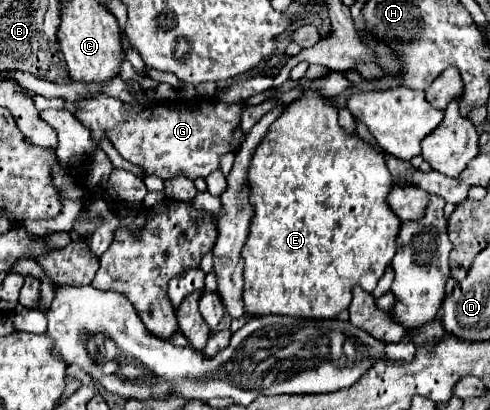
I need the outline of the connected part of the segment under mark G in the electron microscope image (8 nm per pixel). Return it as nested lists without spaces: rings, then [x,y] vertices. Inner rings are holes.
[[[97,94],[79,100],[73,116],[91,130],[91,138],[97,146],[105,136],[113,148],[125,160],[139,166],[145,176],[159,176],[167,182],[179,174],[197,180],[215,172],[219,158],[233,150],[231,138],[245,106],[245,102],[225,104],[217,100],[195,100],[195,110],[189,110],[185,104],[151,104],[141,112],[127,112],[125,102]]]

